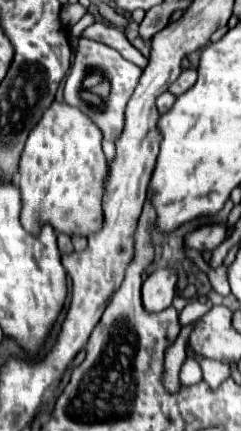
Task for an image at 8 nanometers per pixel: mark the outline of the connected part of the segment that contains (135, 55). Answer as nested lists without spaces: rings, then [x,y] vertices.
[[[96,21],[96,23],[92,23],[90,27],[86,27],[86,29],[82,31],[82,37],[94,39],[94,41],[102,41],[102,43],[118,49],[124,59],[136,63],[138,67],[146,67],[146,63],[148,63],[148,59],[142,57],[142,53],[140,53],[138,49],[134,49],[134,47],[128,43],[126,35],[124,35],[120,29],[116,29],[116,27],[110,27],[110,25],[104,25],[104,23]]]

